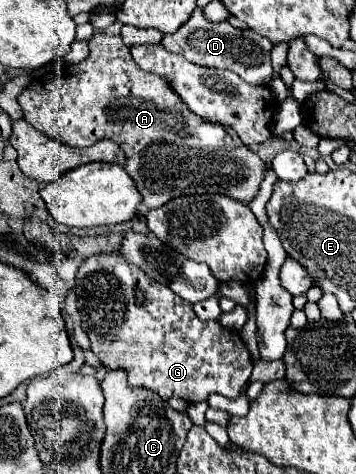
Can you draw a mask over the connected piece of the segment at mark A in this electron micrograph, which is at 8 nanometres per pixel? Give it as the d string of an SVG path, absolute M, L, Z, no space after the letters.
M94 33L88 47L90 53L84 61L66 65L58 73L48 73L22 91L18 103L22 107L24 119L32 127L78 149L90 147L104 137L116 141L126 153L124 169L136 181L142 201L148 205L148 209L156 209L174 197L192 193L220 193L246 205L252 201L252 197L256 197L266 165L240 139L236 139L232 129L218 123L206 123L188 111L162 77L150 75L134 63L130 49L122 43L120 35Z

